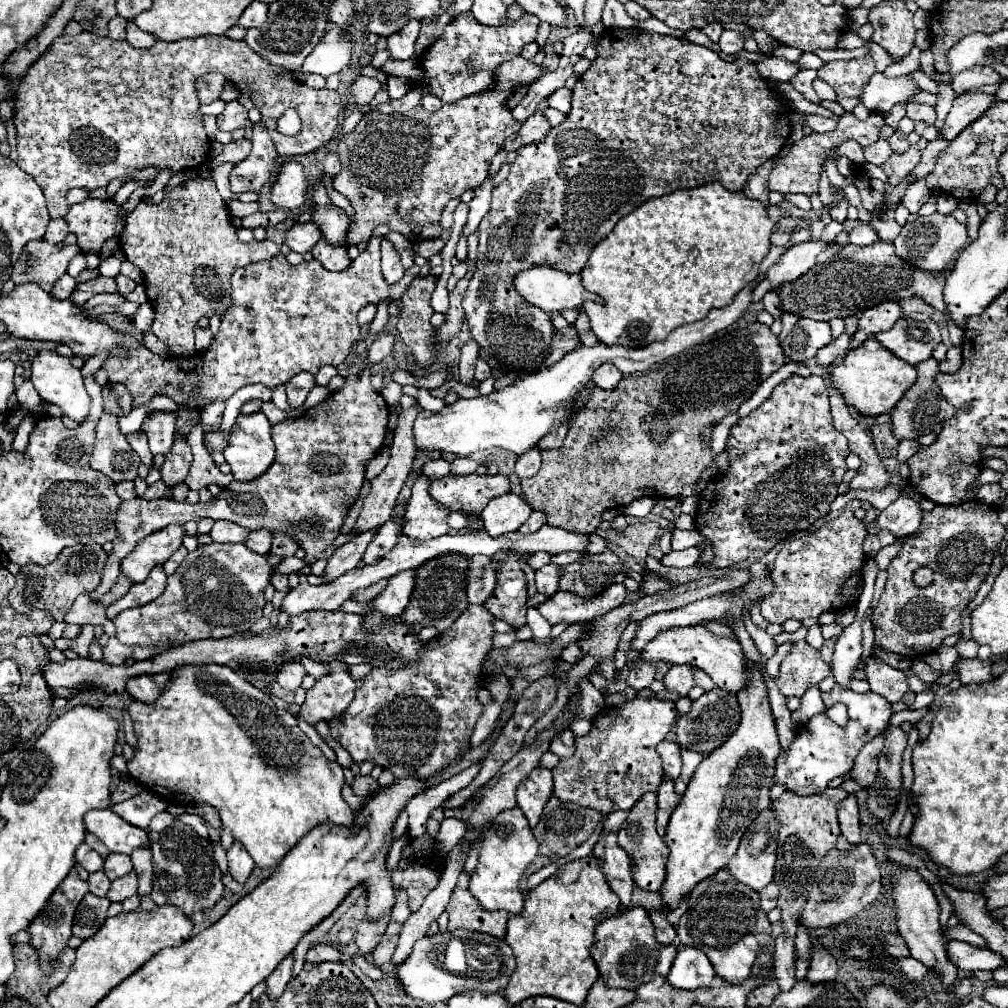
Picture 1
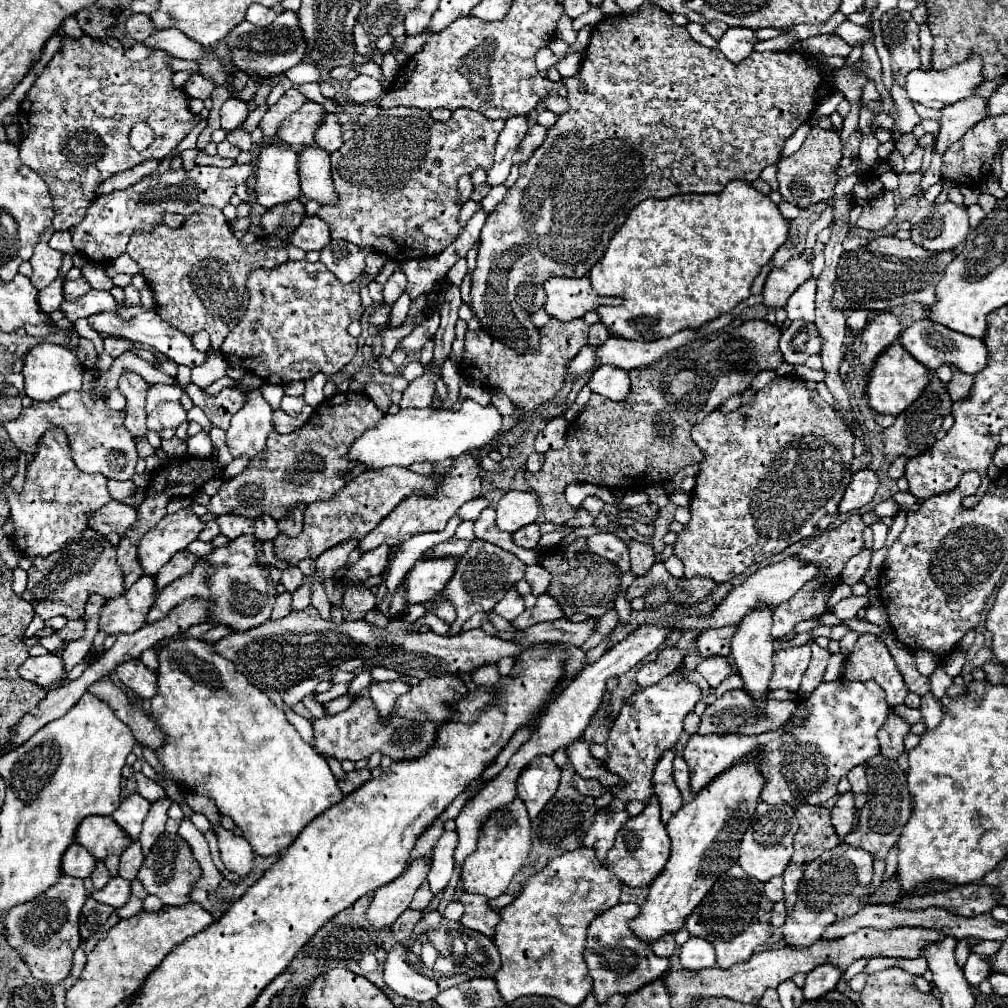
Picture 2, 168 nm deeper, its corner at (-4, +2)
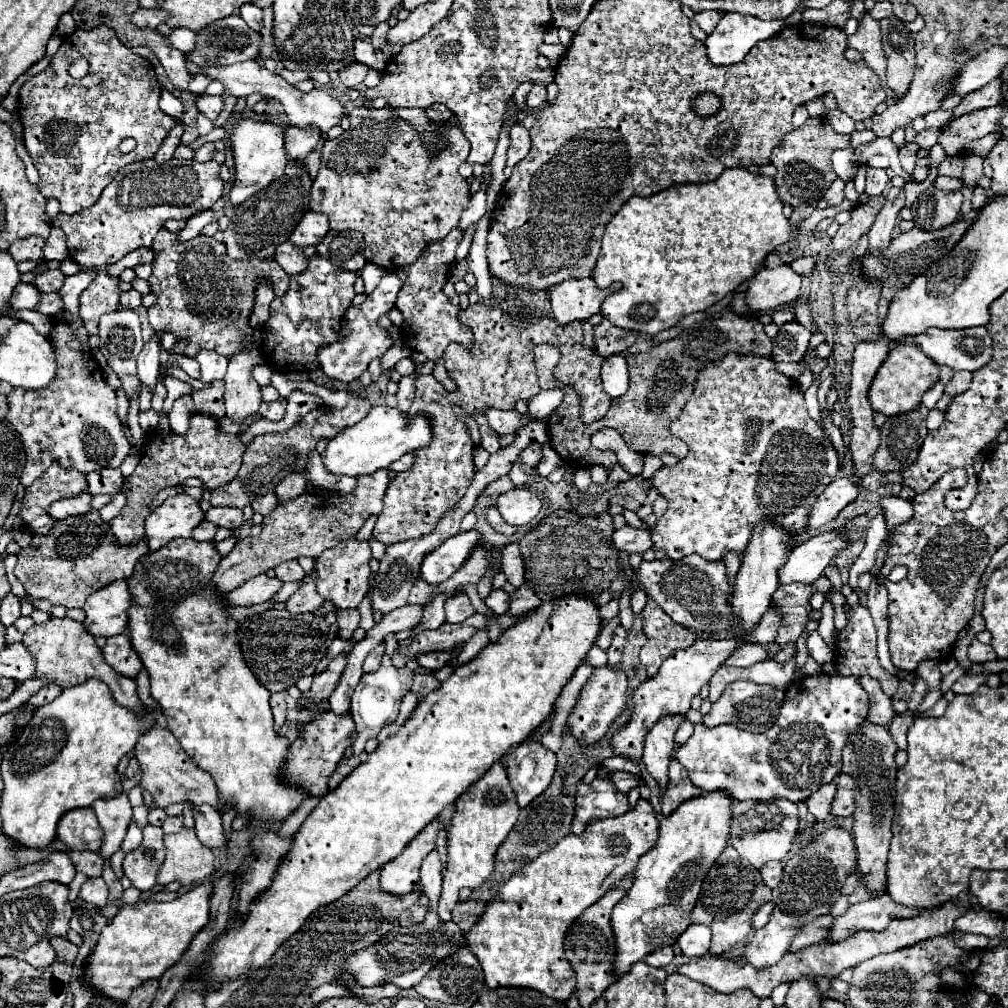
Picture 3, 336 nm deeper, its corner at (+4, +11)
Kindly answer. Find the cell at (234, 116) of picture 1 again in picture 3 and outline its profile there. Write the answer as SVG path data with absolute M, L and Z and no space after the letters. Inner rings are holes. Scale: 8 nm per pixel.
M198 95L196 107L202 115L206 115L214 123L214 119L220 115L220 111L224 107L224 99L220 95Z

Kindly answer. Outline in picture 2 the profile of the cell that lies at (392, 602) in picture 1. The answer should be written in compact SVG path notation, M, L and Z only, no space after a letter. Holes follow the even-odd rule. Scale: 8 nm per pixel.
M424 558L414 564L406 574L406 602L420 604L432 600L446 588L450 574L454 574L454 558Z

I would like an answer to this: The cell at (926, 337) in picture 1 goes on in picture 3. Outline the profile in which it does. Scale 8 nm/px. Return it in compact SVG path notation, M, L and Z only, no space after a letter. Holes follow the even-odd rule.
M986 327L960 331L928 329L926 335L912 339L932 361L948 365L954 371L976 371L992 359L992 339Z

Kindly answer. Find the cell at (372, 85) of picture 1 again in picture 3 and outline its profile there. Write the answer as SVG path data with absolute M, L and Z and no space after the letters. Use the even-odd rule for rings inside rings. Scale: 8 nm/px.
M350 63L350 65L346 65L346 67L342 67L342 69L338 71L340 81L342 81L346 87L350 87L350 89L358 87L358 85L364 81L366 73L368 73L368 69L366 69L362 63Z

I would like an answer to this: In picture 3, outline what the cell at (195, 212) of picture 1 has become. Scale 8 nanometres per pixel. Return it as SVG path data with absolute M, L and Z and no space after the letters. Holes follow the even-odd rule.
M162 229L152 245L154 251L154 271L150 281L152 293L158 297L156 303L148 309L150 315L150 325L156 331L168 331L176 335L176 341L186 341L186 349L182 355L186 357L196 357L200 349L216 351L222 355L222 333L236 333L236 319L248 319L254 307L254 279L258 275L270 275L272 279L273 290L276 296L283 296L286 289L290 287L290 279L284 273L284 269L274 261L230 261L226 257L226 247L218 243L214 237L198 235L192 241L178 243L174 233L168 233Z

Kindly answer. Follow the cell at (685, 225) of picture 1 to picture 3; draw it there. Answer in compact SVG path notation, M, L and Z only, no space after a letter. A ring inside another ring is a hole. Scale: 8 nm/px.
M742 167L726 169L712 183L672 185L652 197L632 197L608 223L592 275L598 287L610 287L616 281L624 285L622 291L610 295L602 303L602 317L618 327L654 335L676 325L684 315L714 305L750 279L760 269L766 255L792 237L782 207L774 179L768 175L754 175Z

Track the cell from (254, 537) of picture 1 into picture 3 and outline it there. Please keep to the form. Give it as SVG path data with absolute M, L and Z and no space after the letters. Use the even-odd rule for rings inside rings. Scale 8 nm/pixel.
M270 489L266 495L262 495L260 499L254 499L252 501L252 509L258 511L260 515L268 515L274 507L278 505L278 497L276 497L276 491Z

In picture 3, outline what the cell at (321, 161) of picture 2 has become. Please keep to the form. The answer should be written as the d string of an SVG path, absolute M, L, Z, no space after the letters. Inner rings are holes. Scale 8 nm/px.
M290 125L284 131L286 141L286 155L288 159L306 159L306 155L318 145L320 141L320 129L316 127L294 127Z

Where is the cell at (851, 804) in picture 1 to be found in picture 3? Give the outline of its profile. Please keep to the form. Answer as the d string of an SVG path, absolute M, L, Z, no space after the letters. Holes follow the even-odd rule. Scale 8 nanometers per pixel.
M828 783L828 785L822 785L808 799L804 799L804 803L808 805L808 811L816 817L816 821L824 821L830 815L834 793L836 793L836 783Z

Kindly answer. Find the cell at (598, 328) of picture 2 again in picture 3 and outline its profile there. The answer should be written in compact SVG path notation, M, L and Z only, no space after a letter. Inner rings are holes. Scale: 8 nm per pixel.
M602 319L602 323L594 327L594 335L596 335L596 351L602 357L610 357L610 355L628 351L636 343L634 331L620 329L612 325L608 319Z

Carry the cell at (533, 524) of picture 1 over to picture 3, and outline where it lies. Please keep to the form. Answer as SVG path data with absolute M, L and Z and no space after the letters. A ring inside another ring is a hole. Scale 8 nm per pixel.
M490 505L490 507L484 511L484 519L486 519L498 533L502 533L502 535L514 535L514 533L516 533L516 527L514 527L514 525L508 525L508 523L502 519L502 515L498 513L498 509L496 509L494 505Z

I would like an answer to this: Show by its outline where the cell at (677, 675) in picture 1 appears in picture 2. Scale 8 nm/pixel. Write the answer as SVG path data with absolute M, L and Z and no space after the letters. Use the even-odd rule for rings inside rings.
M708 658L708 660L700 662L696 666L696 670L706 678L710 688L716 688L728 674L736 672L734 666L726 666L726 662L722 662L722 658Z

